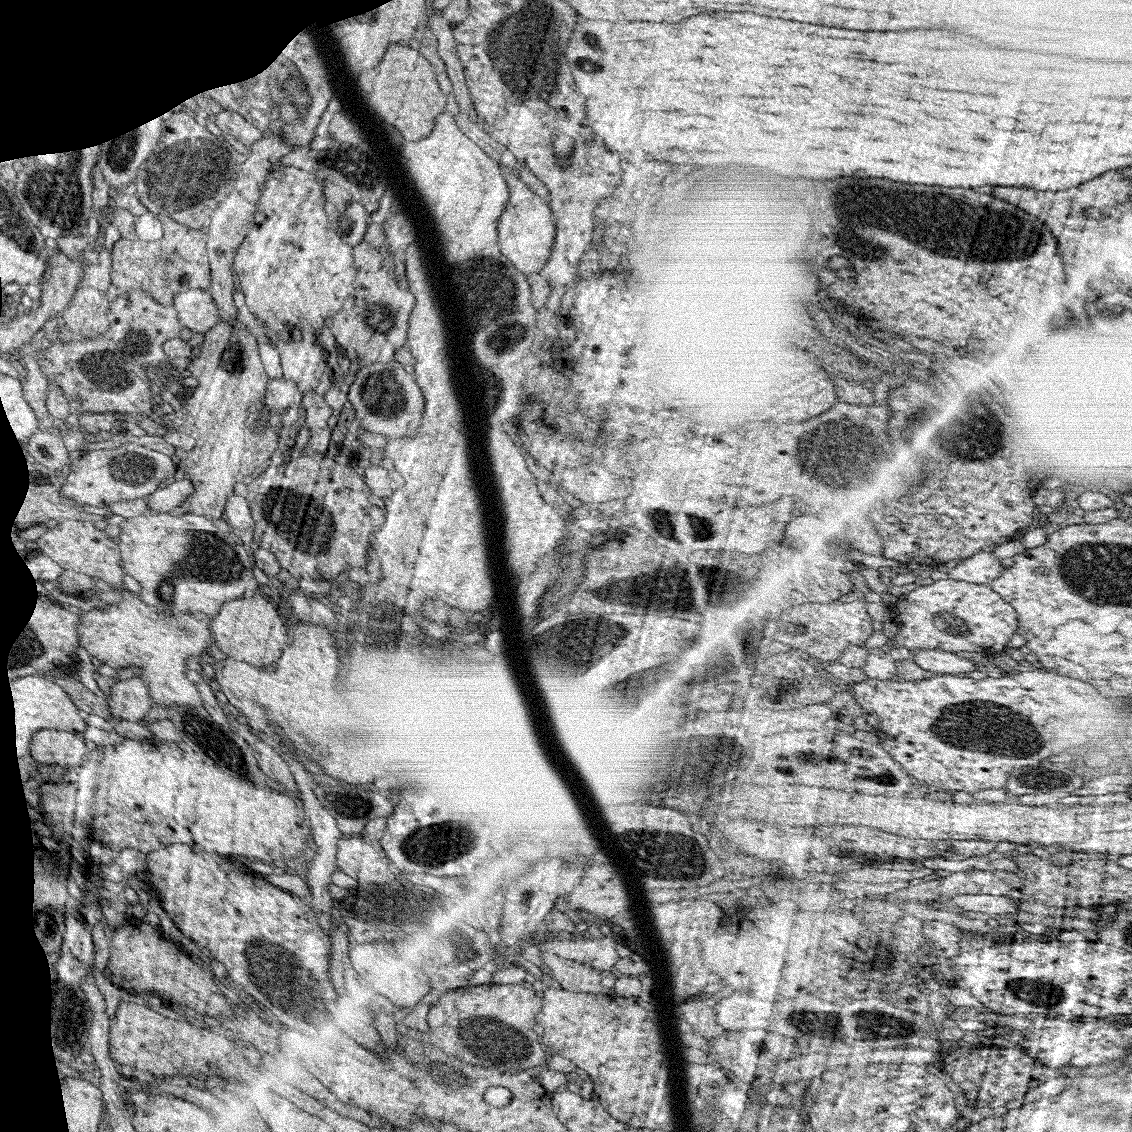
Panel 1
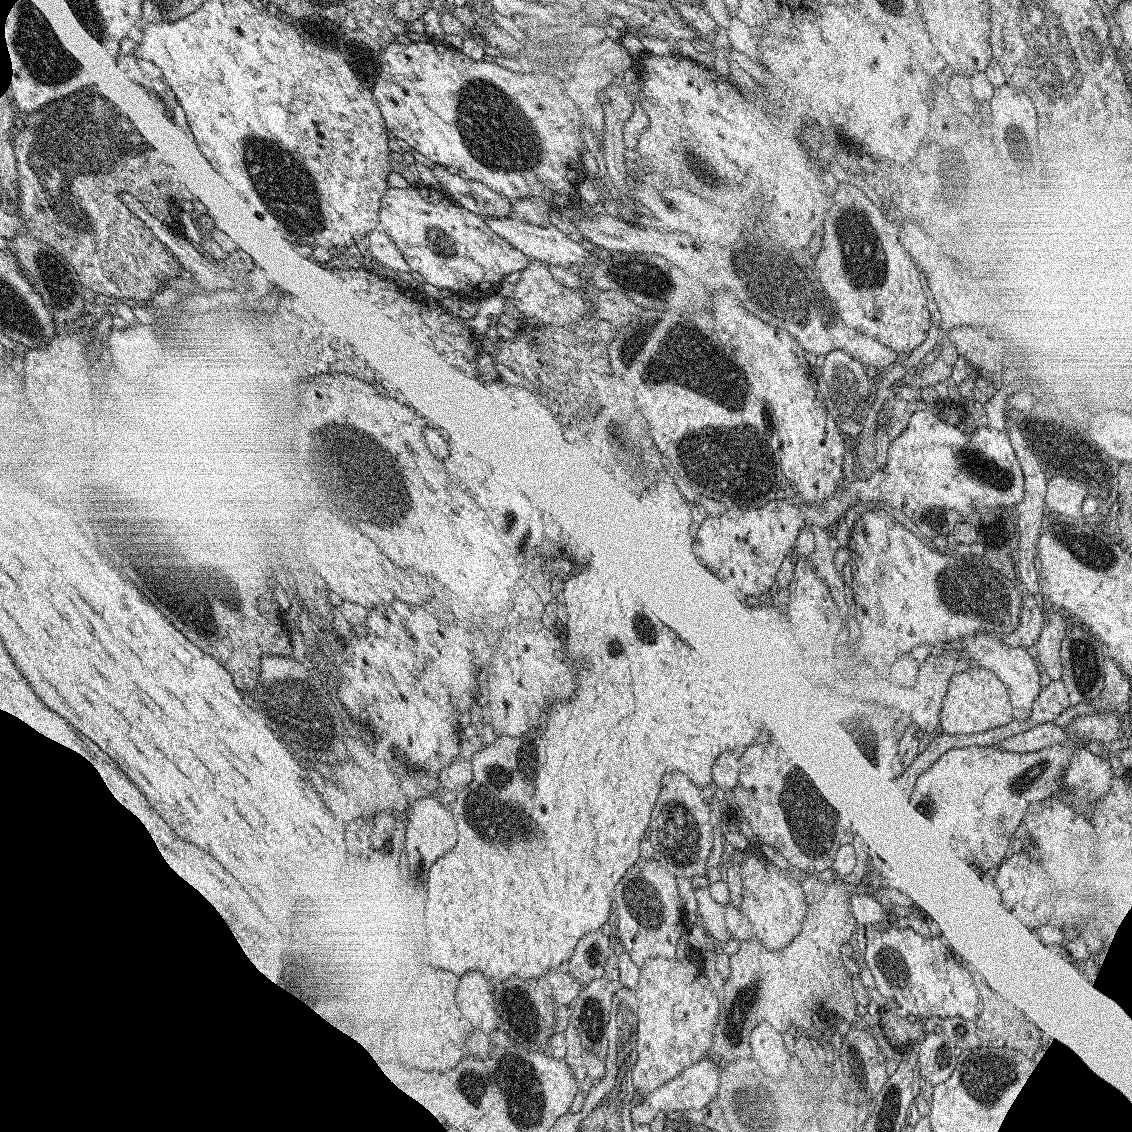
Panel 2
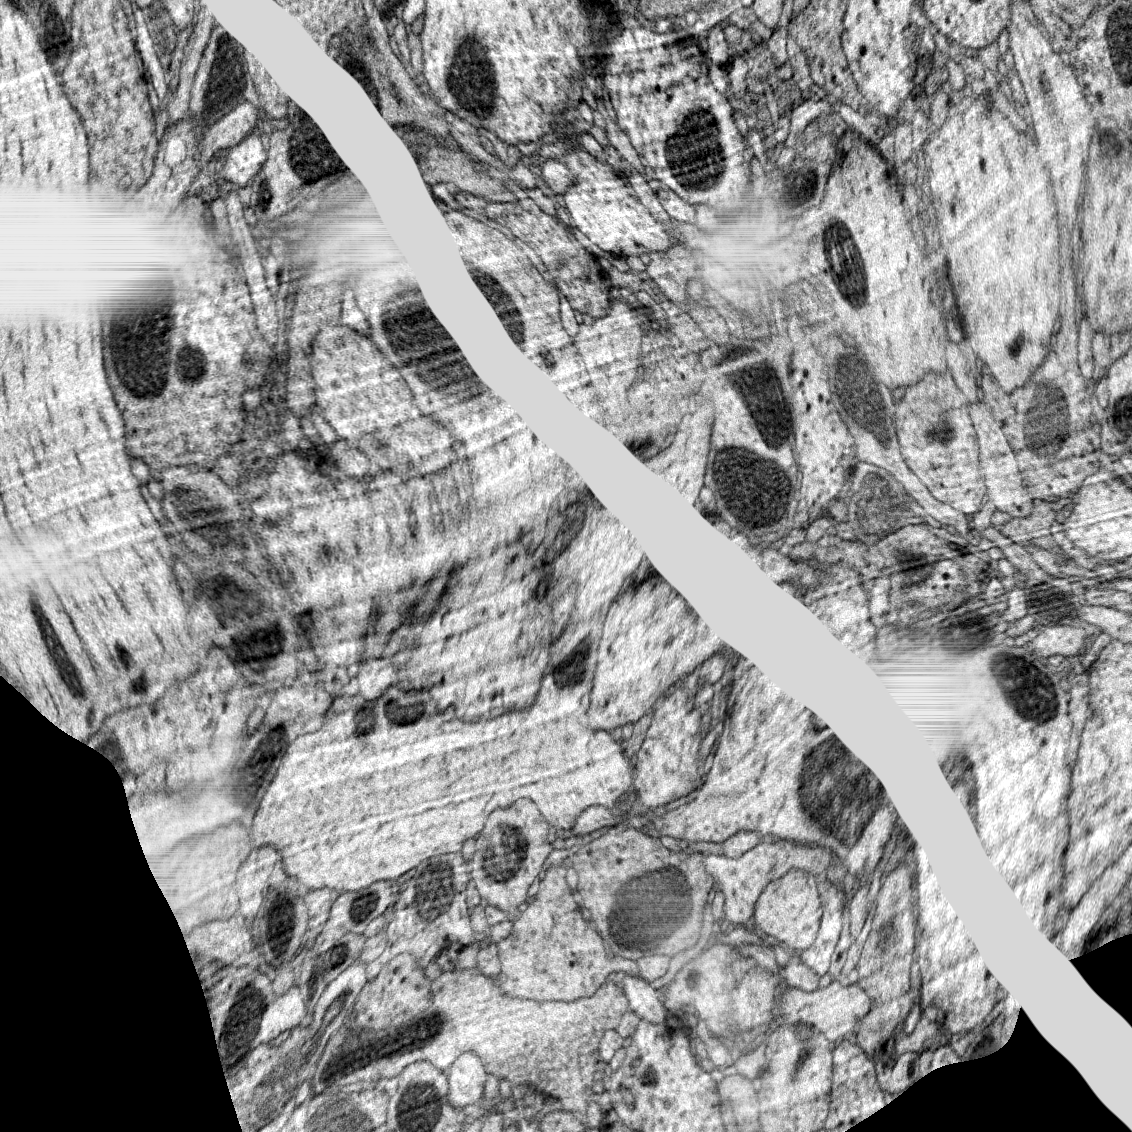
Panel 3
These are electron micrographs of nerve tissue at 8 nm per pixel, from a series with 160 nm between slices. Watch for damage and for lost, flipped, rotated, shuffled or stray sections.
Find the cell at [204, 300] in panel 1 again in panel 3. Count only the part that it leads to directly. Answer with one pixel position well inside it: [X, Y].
[466, 1078]

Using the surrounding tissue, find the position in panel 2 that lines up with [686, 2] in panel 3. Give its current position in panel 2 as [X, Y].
[401, 0]

